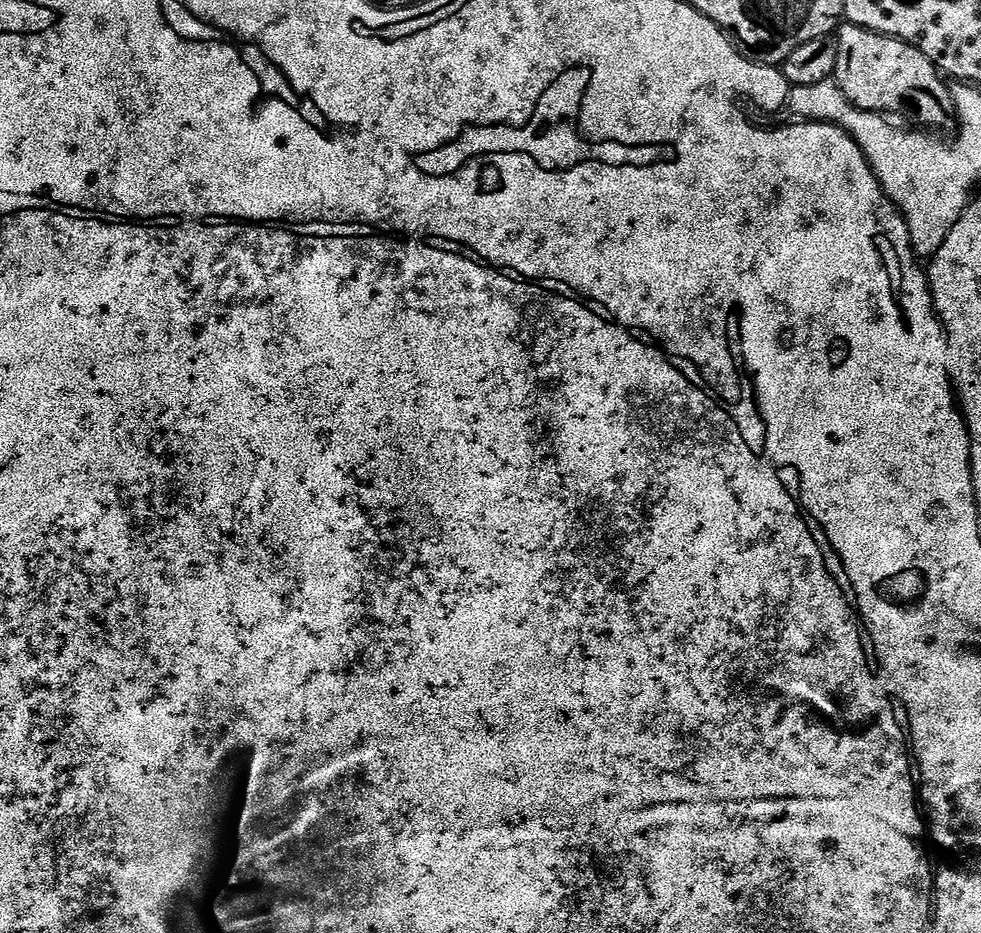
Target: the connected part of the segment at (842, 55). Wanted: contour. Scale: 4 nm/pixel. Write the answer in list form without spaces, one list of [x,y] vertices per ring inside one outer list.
[[[847,22],[839,25],[835,37],[838,66],[834,79],[842,94],[846,94],[854,106],[892,118],[912,116],[913,125],[927,126],[940,134],[947,133],[944,132],[947,128],[957,127],[956,103],[952,100],[949,81],[930,62],[930,58],[922,54],[922,50],[904,40],[883,36],[880,32],[871,32],[869,28]]]

